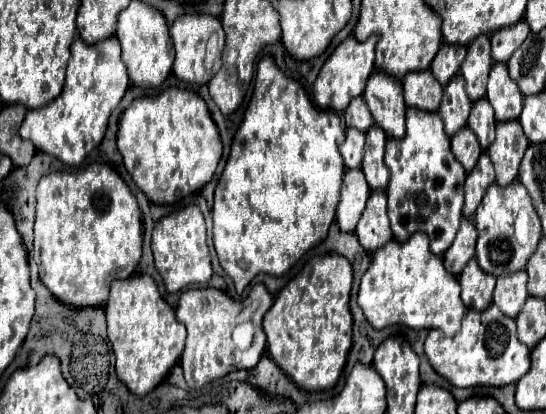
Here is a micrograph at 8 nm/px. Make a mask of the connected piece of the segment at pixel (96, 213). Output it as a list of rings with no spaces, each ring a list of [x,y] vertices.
[[[94,162],[76,172],[52,172],[38,184],[34,250],[40,256],[40,282],[66,306],[98,308],[108,302],[110,282],[134,274],[142,254],[142,212],[136,196],[114,168]]]

